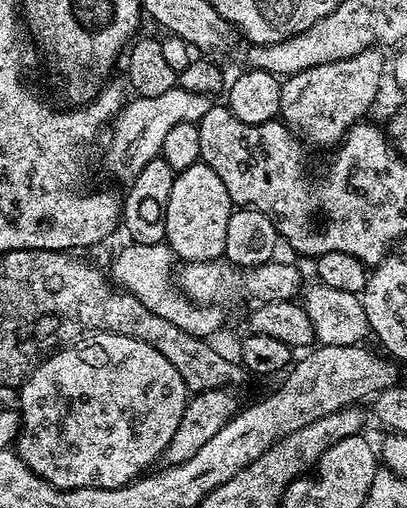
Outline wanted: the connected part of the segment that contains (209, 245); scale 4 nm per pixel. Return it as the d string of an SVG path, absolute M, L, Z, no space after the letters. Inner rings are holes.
M197 162L177 175L174 190L170 190L164 235L167 247L172 247L171 251L177 257L180 255L184 262L206 264L219 261L224 255L226 225L230 223L232 211L234 205L230 194L226 194L226 186L222 186L222 178L204 163Z

